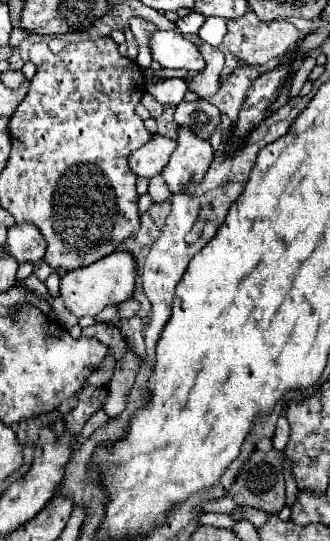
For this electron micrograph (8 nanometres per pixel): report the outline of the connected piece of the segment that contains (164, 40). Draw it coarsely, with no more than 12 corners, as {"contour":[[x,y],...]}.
{"contour":[[155,29],[153,61],[195,73],[205,67],[199,49],[177,31]]}

